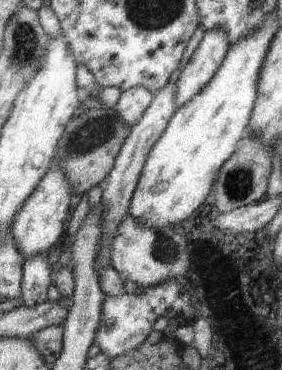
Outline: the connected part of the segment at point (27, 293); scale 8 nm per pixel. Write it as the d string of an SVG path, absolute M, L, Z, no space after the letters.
M45 252L24 262L20 297L24 306L31 308L48 300L47 292L52 284L51 272L52 266Z

